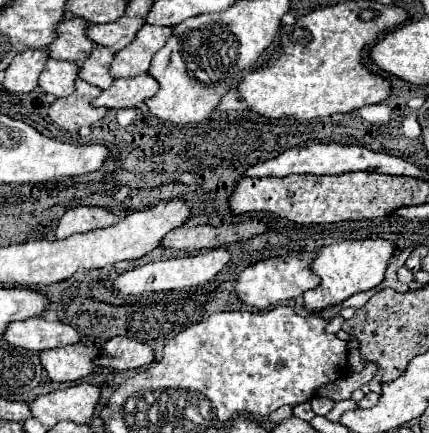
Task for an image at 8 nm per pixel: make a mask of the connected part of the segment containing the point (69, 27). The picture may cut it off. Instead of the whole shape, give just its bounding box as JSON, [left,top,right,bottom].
[46,17,94,61]

